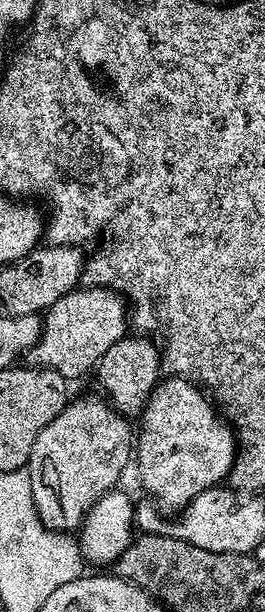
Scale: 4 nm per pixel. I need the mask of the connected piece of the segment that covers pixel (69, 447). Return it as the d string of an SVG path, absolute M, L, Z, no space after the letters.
M72 398L64 407L63 412L41 433L37 433L37 441L33 441L31 455L27 458L25 470L31 478L33 489L33 505L39 514L39 520L50 531L71 533L82 524L87 510L96 503L106 491L112 490L115 483L123 475L123 470L129 467L133 455L133 431L127 428L128 421L122 414L113 410L106 402L97 399Z

